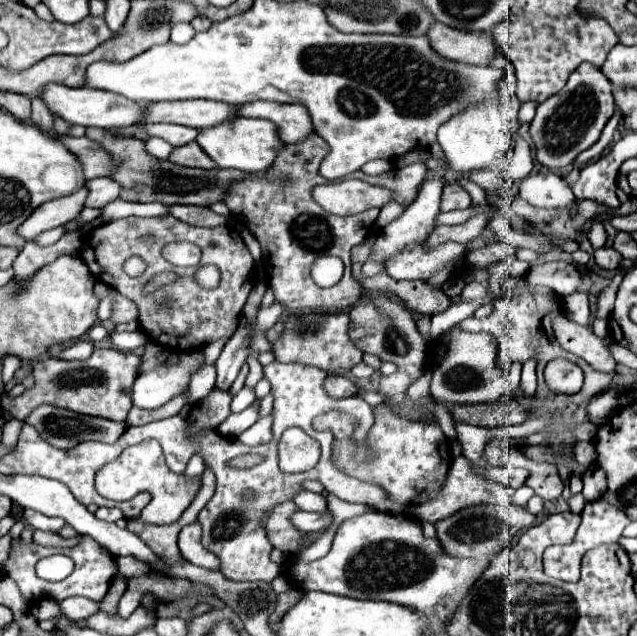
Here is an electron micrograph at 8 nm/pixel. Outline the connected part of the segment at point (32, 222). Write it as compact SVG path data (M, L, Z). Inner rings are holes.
M82 187L80 191L68 197L46 201L34 209L34 213L16 229L16 233L24 241L34 241L40 233L60 227L64 223L70 223L82 211L84 199L86 199L86 189Z

